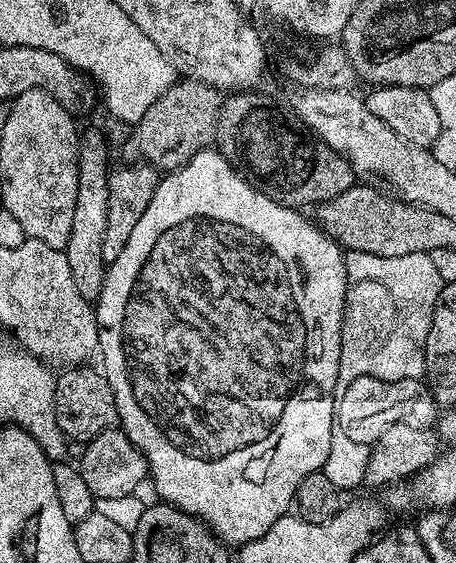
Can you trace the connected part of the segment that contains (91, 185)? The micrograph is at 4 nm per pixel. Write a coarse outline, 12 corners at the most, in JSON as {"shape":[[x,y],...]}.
{"shape":[[80,138],[79,191],[64,253],[76,290],[103,291],[109,145]]}

